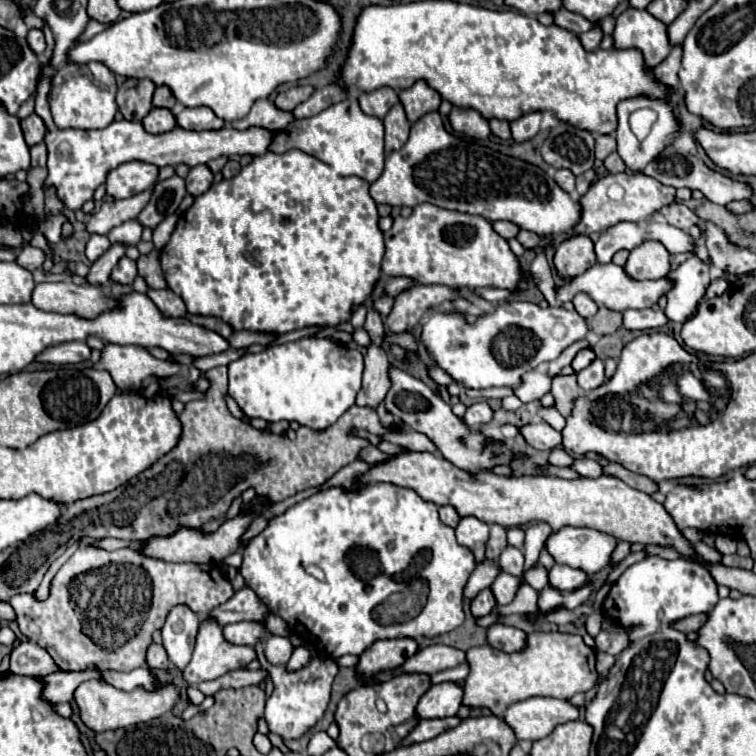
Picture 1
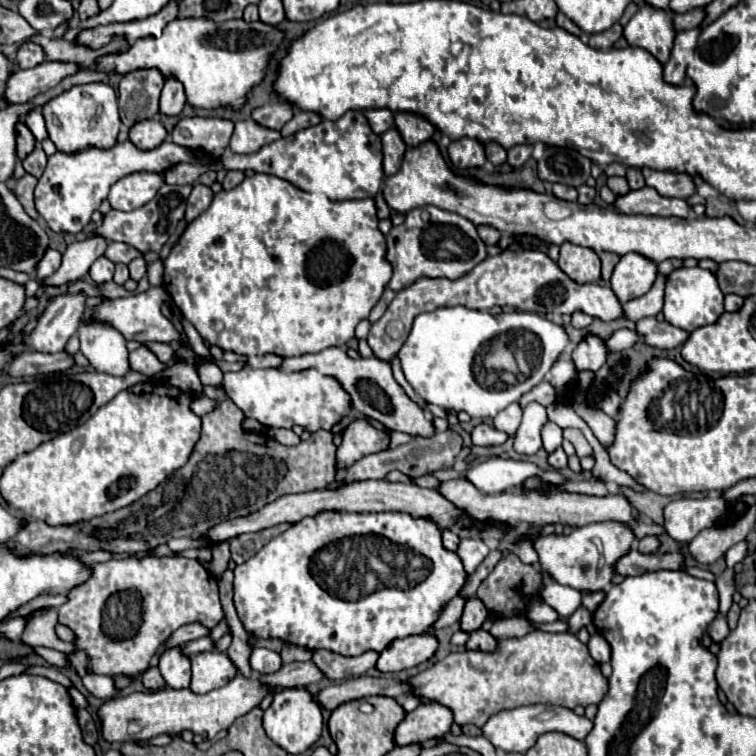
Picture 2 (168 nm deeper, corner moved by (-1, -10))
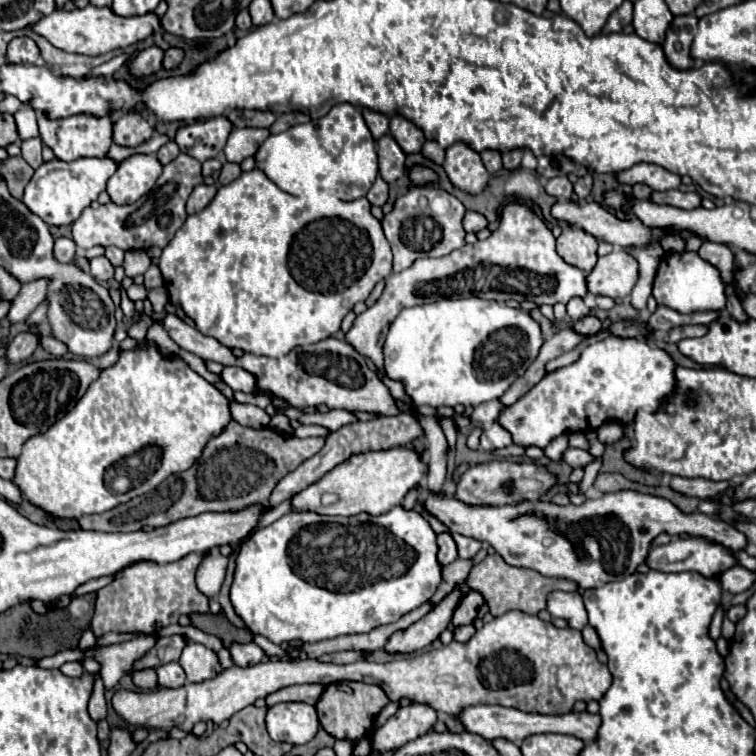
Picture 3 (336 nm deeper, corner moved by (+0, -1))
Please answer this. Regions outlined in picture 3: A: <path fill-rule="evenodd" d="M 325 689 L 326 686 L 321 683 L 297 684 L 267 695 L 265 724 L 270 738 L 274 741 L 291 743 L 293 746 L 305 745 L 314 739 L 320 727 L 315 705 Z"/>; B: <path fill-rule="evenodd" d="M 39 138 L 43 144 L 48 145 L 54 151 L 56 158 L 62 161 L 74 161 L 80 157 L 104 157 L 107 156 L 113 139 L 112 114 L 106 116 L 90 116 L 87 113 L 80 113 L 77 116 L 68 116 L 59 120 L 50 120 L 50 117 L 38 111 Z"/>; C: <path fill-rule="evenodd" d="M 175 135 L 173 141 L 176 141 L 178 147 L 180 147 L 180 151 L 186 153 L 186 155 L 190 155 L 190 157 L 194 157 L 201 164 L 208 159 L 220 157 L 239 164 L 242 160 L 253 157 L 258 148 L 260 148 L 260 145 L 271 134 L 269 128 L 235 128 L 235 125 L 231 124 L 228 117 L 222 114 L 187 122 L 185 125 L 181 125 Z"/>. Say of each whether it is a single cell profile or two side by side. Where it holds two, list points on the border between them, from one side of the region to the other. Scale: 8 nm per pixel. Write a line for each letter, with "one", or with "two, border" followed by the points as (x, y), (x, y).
A: two, border (314, 705), (290, 700), (277, 702), (267, 707)
B: one
C: two, border (234, 128), (227, 136), (221, 152), (222, 156)

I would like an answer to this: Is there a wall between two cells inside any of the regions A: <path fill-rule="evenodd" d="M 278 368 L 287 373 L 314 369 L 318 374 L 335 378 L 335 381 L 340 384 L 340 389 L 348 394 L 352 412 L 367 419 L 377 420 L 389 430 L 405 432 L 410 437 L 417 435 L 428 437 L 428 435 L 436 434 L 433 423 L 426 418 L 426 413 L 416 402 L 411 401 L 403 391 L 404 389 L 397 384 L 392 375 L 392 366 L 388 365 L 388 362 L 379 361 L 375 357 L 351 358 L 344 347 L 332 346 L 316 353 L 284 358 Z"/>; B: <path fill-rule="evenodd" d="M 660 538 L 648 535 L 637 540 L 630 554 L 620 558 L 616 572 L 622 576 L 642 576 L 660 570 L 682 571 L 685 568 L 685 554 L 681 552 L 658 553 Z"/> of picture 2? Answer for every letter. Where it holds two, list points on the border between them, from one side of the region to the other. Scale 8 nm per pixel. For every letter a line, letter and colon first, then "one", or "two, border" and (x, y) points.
A: one
B: two, border (636, 544), (637, 548), (643, 553), (657, 553)

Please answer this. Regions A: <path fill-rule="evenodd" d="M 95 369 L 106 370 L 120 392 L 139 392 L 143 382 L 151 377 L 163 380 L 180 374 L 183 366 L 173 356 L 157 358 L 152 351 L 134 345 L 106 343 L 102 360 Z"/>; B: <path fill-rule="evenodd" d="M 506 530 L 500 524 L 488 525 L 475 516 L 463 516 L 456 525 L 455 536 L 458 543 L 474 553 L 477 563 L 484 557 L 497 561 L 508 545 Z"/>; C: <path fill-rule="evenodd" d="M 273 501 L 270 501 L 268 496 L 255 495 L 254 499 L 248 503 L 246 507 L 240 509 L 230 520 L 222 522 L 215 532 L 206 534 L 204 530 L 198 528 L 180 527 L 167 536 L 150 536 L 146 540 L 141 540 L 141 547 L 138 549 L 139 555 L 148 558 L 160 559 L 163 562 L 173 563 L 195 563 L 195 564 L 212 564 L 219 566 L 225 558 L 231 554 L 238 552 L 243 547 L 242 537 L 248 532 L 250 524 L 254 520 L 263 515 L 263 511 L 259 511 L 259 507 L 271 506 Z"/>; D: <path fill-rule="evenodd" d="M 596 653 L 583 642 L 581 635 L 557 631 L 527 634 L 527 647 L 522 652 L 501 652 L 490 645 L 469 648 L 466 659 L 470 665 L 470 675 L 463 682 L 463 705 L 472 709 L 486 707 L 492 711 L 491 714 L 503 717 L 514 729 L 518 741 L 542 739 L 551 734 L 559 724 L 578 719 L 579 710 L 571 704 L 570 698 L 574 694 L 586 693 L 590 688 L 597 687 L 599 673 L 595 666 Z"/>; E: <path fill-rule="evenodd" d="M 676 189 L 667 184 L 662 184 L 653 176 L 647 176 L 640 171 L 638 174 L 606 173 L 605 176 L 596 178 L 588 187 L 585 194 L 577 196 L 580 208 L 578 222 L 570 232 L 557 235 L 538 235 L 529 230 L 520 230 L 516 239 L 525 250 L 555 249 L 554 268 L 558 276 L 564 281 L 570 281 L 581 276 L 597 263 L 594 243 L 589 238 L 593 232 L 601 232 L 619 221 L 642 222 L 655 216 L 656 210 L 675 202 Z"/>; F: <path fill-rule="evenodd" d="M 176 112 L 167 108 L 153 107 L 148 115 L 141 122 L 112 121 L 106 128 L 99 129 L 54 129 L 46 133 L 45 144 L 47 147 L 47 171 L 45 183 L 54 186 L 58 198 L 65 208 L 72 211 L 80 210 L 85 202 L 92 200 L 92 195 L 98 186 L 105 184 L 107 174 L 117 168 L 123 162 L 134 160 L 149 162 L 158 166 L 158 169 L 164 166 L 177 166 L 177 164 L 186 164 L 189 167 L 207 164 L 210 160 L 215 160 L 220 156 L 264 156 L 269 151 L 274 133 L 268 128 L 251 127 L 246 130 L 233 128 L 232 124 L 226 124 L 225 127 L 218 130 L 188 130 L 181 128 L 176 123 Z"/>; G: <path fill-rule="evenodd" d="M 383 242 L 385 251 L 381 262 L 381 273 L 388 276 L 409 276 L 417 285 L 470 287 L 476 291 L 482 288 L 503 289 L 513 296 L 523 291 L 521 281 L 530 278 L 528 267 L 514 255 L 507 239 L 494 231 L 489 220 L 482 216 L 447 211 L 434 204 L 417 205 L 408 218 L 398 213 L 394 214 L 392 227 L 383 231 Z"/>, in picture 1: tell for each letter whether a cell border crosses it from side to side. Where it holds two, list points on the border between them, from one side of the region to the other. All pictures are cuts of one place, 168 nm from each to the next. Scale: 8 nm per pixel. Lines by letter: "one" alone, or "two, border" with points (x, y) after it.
A: one
B: two, border (489, 525), (488, 538), (484, 550), (485, 556)
C: one
D: two, border (569, 701), (544, 695), (527, 697), (512, 703), (504, 711), (503, 716)
E: two, border (588, 237), (585, 234), (571, 235), (556, 247)
F: two, border (141, 122), (151, 133), (168, 131), (177, 125)
G: one

